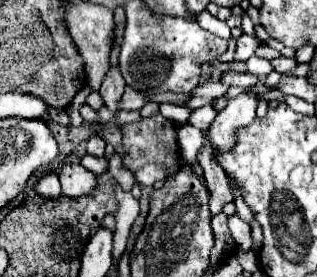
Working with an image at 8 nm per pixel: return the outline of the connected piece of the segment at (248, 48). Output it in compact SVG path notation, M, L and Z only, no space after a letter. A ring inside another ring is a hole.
M241 34L239 40L237 40L237 52L235 52L235 60L249 60L255 50L259 46L267 46L261 38L257 36L249 36L249 34Z

